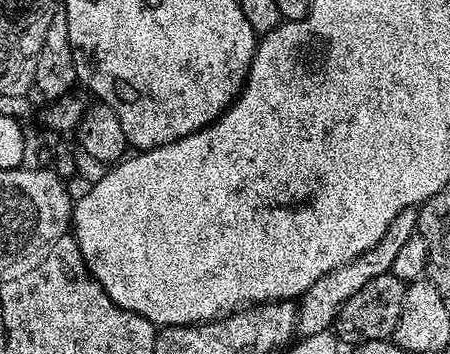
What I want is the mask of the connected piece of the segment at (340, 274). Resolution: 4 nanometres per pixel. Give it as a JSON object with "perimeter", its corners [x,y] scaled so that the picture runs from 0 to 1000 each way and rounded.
{"perimeter":[[[922,582],[884,599],[884,610],[876,610],[876,621],[867,621],[867,644],[858,644],[849,678],[840,678],[840,689],[831,689],[831,701],[822,701],[787,734],[742,757],[731,774],[716,780],[716,791],[700,797],[680,828],[667,833],[658,879],[658,918],[669,946],[731,929],[744,912],[747,887],[771,842],[787,836],[787,825],[796,825],[796,814],[822,802],[822,791],[831,791],[831,780],[849,780],[869,766],[887,703],[902,689],[902,678],[911,678],[916,661],[927,658],[927,602],[929,593]]]}

